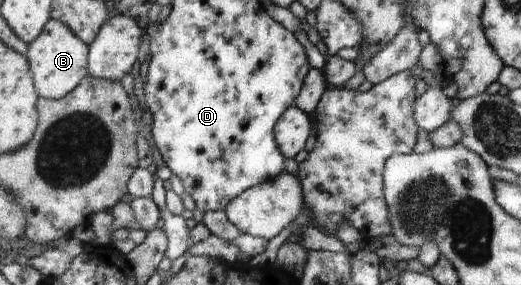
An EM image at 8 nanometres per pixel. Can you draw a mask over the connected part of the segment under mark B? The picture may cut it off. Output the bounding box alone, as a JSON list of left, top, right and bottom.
[25,19,90,100]

